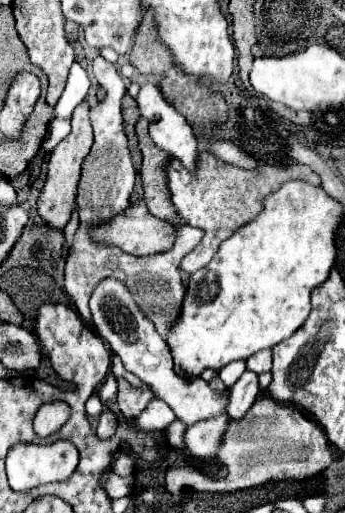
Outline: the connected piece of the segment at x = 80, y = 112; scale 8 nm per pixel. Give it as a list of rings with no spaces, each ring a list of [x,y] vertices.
[[[82,103],[74,109],[72,133],[64,141],[60,141],[58,147],[50,155],[48,181],[44,185],[44,191],[38,197],[38,213],[52,231],[62,231],[66,227],[72,207],[74,207],[74,201],[76,201],[76,185],[80,179],[80,165],[82,165],[84,157],[88,155],[88,149],[92,147],[92,127],[90,127],[88,111],[90,111],[90,107],[86,103]]]

